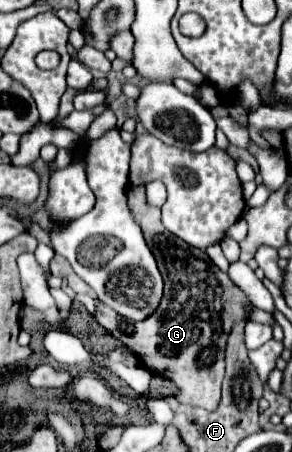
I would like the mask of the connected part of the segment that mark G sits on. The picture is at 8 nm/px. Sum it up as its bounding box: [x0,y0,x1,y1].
[95,187,249,411]

